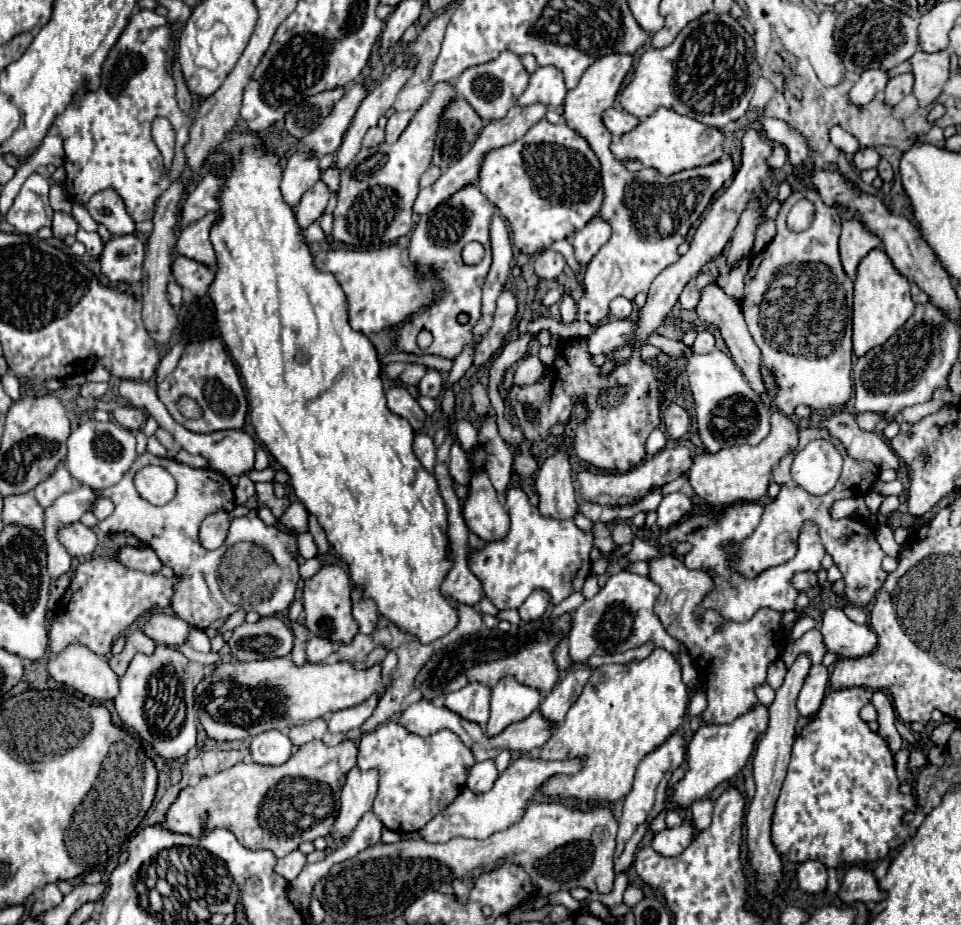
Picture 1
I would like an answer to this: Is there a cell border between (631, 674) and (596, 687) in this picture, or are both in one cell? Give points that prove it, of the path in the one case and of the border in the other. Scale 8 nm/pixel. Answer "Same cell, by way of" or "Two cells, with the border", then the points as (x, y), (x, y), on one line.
Same cell, by way of (611, 692)

